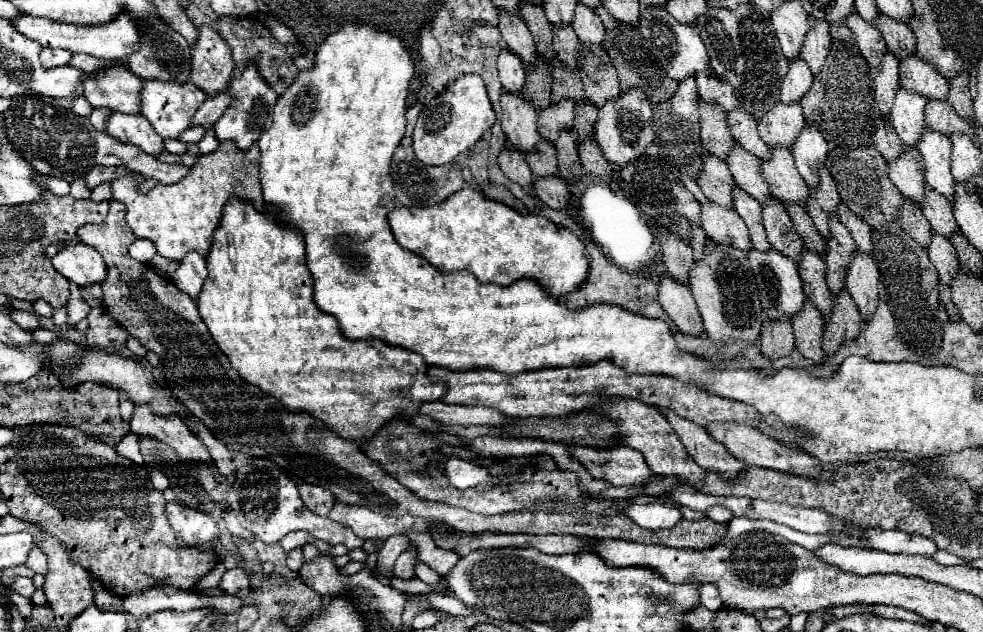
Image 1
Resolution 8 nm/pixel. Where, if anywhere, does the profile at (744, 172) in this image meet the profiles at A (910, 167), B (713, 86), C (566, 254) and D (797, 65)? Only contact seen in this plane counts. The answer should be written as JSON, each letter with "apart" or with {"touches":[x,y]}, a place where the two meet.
{"A":"apart","B":"apart","C":"apart","D":"apart"}

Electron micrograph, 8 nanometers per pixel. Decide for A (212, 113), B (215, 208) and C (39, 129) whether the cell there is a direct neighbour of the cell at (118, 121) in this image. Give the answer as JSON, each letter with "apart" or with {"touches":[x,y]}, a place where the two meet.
{"A":"apart","B":"apart","C":{"touches":[131,144]}}

